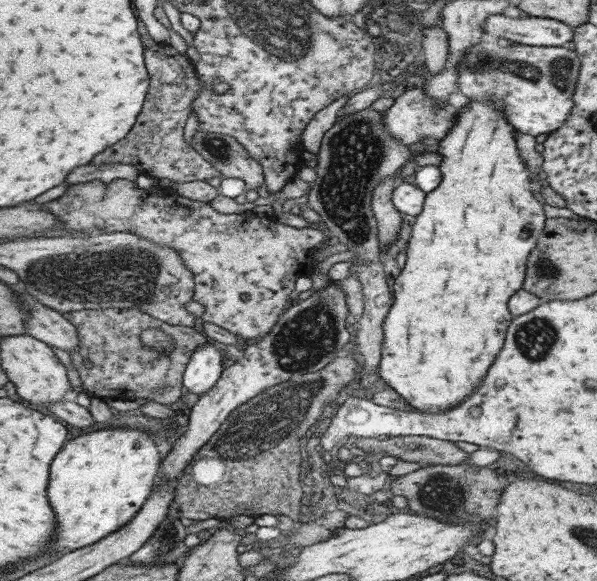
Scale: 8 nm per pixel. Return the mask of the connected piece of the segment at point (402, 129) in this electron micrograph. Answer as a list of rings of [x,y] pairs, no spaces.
[[[414,88],[405,91],[394,99],[394,104],[384,111],[382,121],[385,130],[390,133],[390,137],[394,137],[398,144],[408,147],[429,136],[439,141],[444,139],[453,125],[456,112],[448,105],[440,106],[440,104],[436,104],[436,100],[428,97],[428,94],[424,94],[422,89]]]

